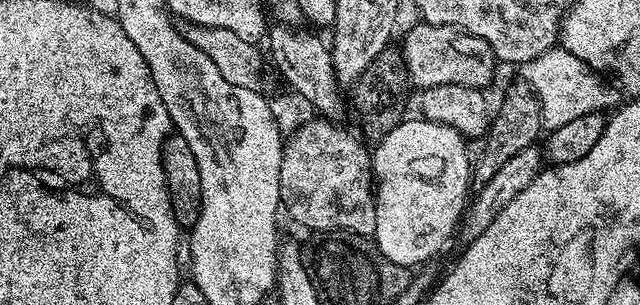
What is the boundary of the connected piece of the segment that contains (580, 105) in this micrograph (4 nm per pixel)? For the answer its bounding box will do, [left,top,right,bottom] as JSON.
[522,45,622,123]

